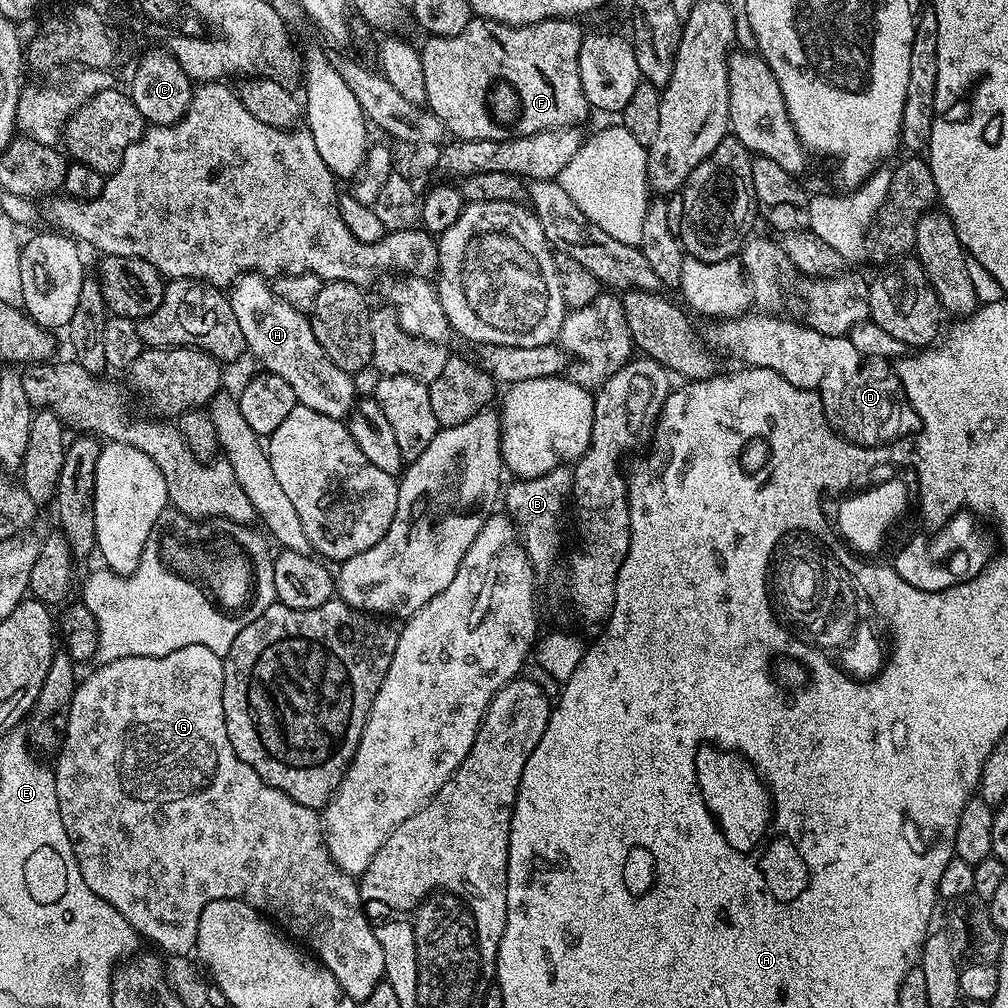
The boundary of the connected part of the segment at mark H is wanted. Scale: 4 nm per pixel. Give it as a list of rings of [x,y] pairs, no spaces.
[[[246,272],[234,281],[230,288],[230,299],[234,318],[238,318],[238,326],[242,329],[242,338],[246,338],[248,352],[256,355],[268,367],[265,369],[271,375],[281,376],[290,382],[297,404],[318,410],[318,414],[326,414],[335,420],[344,420],[352,415],[358,403],[353,373],[339,368],[326,354],[326,350],[322,350],[318,338],[314,338],[311,319],[301,309],[282,302],[282,298],[273,294],[271,283],[255,272]]]

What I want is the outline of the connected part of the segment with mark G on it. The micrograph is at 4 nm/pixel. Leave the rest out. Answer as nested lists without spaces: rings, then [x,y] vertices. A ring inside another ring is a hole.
[[[191,644],[165,656],[127,656],[93,669],[85,680],[83,677],[77,683],[76,693],[72,695],[72,704],[68,706],[68,715],[64,721],[64,740],[54,756],[58,810],[62,814],[62,826],[66,826],[78,870],[82,870],[82,878],[86,878],[86,886],[90,886],[98,898],[110,902],[110,906],[114,906],[118,914],[122,914],[122,918],[126,918],[126,922],[130,922],[132,929],[145,941],[153,940],[161,948],[161,953],[169,952],[167,955],[172,958],[188,956],[195,949],[198,922],[205,906],[215,900],[244,900],[312,952],[334,974],[342,990],[357,1004],[362,1004],[374,986],[380,984],[385,977],[385,954],[371,919],[360,920],[360,916],[366,913],[361,902],[360,885],[332,861],[328,845],[324,843],[321,813],[294,802],[294,798],[282,794],[282,790],[271,788],[266,781],[258,778],[253,768],[238,758],[224,721],[222,657],[206,646]]]

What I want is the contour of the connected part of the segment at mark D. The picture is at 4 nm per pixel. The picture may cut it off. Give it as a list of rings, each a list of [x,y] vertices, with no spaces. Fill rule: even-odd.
[[[749,311],[747,314],[729,315],[715,321],[710,344],[717,353],[729,352],[741,365],[754,368],[769,368],[782,374],[785,385],[796,388],[816,388],[820,395],[822,415],[833,432],[839,432],[845,440],[863,444],[866,448],[878,448],[901,438],[911,438],[920,431],[920,419],[915,403],[910,399],[903,380],[895,367],[887,359],[864,356],[848,336],[827,336],[808,327],[807,323],[795,324],[780,316],[759,316]]]

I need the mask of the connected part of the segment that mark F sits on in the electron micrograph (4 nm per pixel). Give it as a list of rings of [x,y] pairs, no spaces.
[[[473,18],[462,34],[428,36],[420,48],[428,110],[444,123],[453,137],[462,140],[505,140],[533,136],[551,128],[583,125],[590,105],[578,74],[578,54],[586,32],[576,24],[579,23],[572,18],[557,18],[515,28],[493,20]]]

